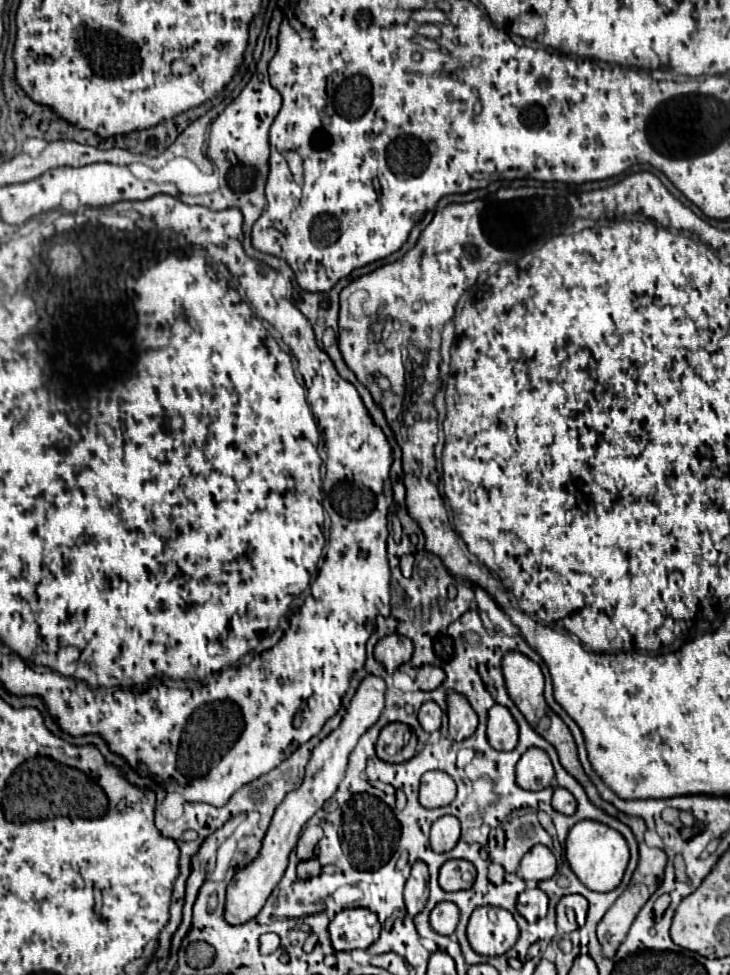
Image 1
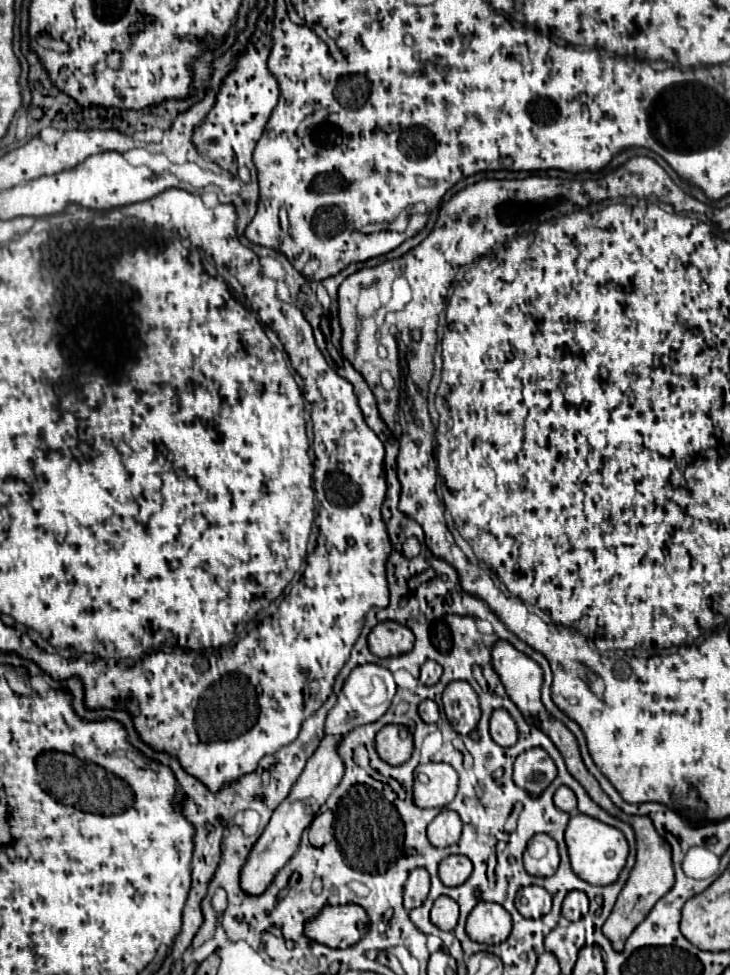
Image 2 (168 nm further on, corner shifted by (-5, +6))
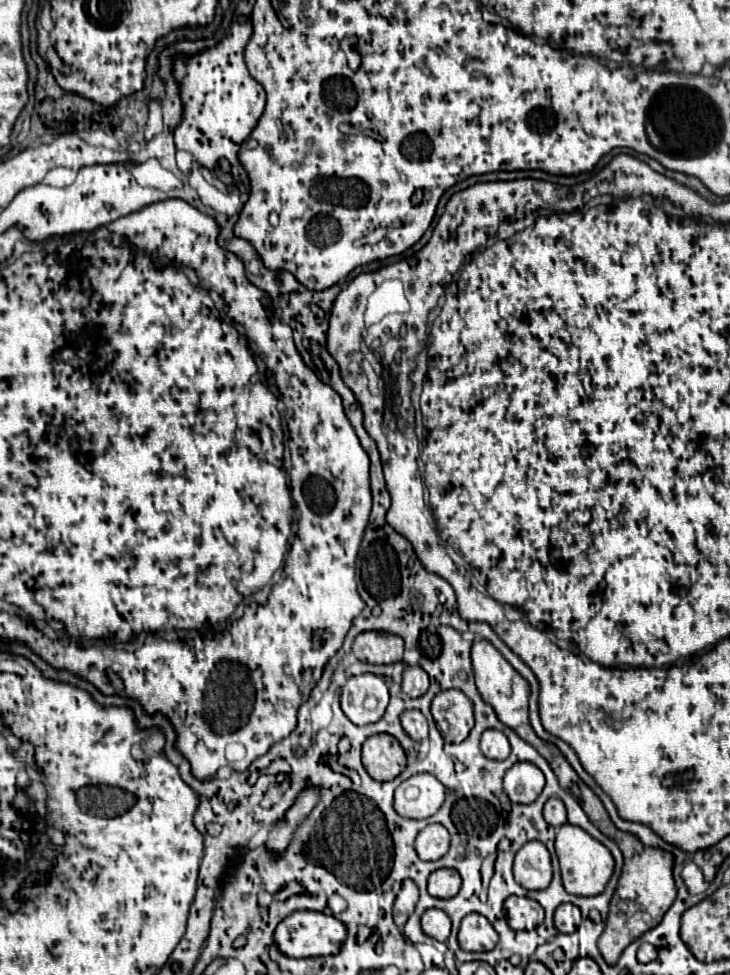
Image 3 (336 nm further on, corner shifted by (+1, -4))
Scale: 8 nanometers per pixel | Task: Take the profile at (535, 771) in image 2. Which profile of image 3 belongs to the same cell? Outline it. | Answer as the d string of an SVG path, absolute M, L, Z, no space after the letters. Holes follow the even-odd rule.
M533 763L513 765L503 779L503 789L513 803L533 803L545 787L545 775Z

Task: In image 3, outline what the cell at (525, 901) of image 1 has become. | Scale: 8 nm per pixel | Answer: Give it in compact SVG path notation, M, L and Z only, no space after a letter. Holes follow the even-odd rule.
M509 897L505 901L507 923L515 931L531 931L543 923L543 907L529 897Z

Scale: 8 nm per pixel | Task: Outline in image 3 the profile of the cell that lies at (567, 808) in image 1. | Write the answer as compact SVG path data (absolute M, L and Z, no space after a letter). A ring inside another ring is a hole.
M551 797L551 799L545 803L545 807L543 807L543 817L545 817L545 821L547 821L549 825L553 825L553 827L565 825L565 823L567 823L567 811L565 811L563 801L557 799L557 797Z

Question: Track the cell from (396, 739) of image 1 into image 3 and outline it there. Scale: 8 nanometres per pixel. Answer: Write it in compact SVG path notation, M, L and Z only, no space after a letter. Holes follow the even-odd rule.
M373 735L363 743L363 765L375 781L391 781L405 767L405 751L393 735Z

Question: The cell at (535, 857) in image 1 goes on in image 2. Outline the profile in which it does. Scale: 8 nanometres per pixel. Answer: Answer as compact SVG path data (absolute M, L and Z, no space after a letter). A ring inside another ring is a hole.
M545 833L531 837L523 853L523 863L529 875L551 877L559 867L559 851L555 839Z

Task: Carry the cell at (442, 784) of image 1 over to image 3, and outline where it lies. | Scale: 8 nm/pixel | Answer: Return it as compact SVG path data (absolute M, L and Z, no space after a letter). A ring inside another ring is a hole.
M417 773L395 791L395 811L407 819L427 819L439 811L447 789L435 775Z

